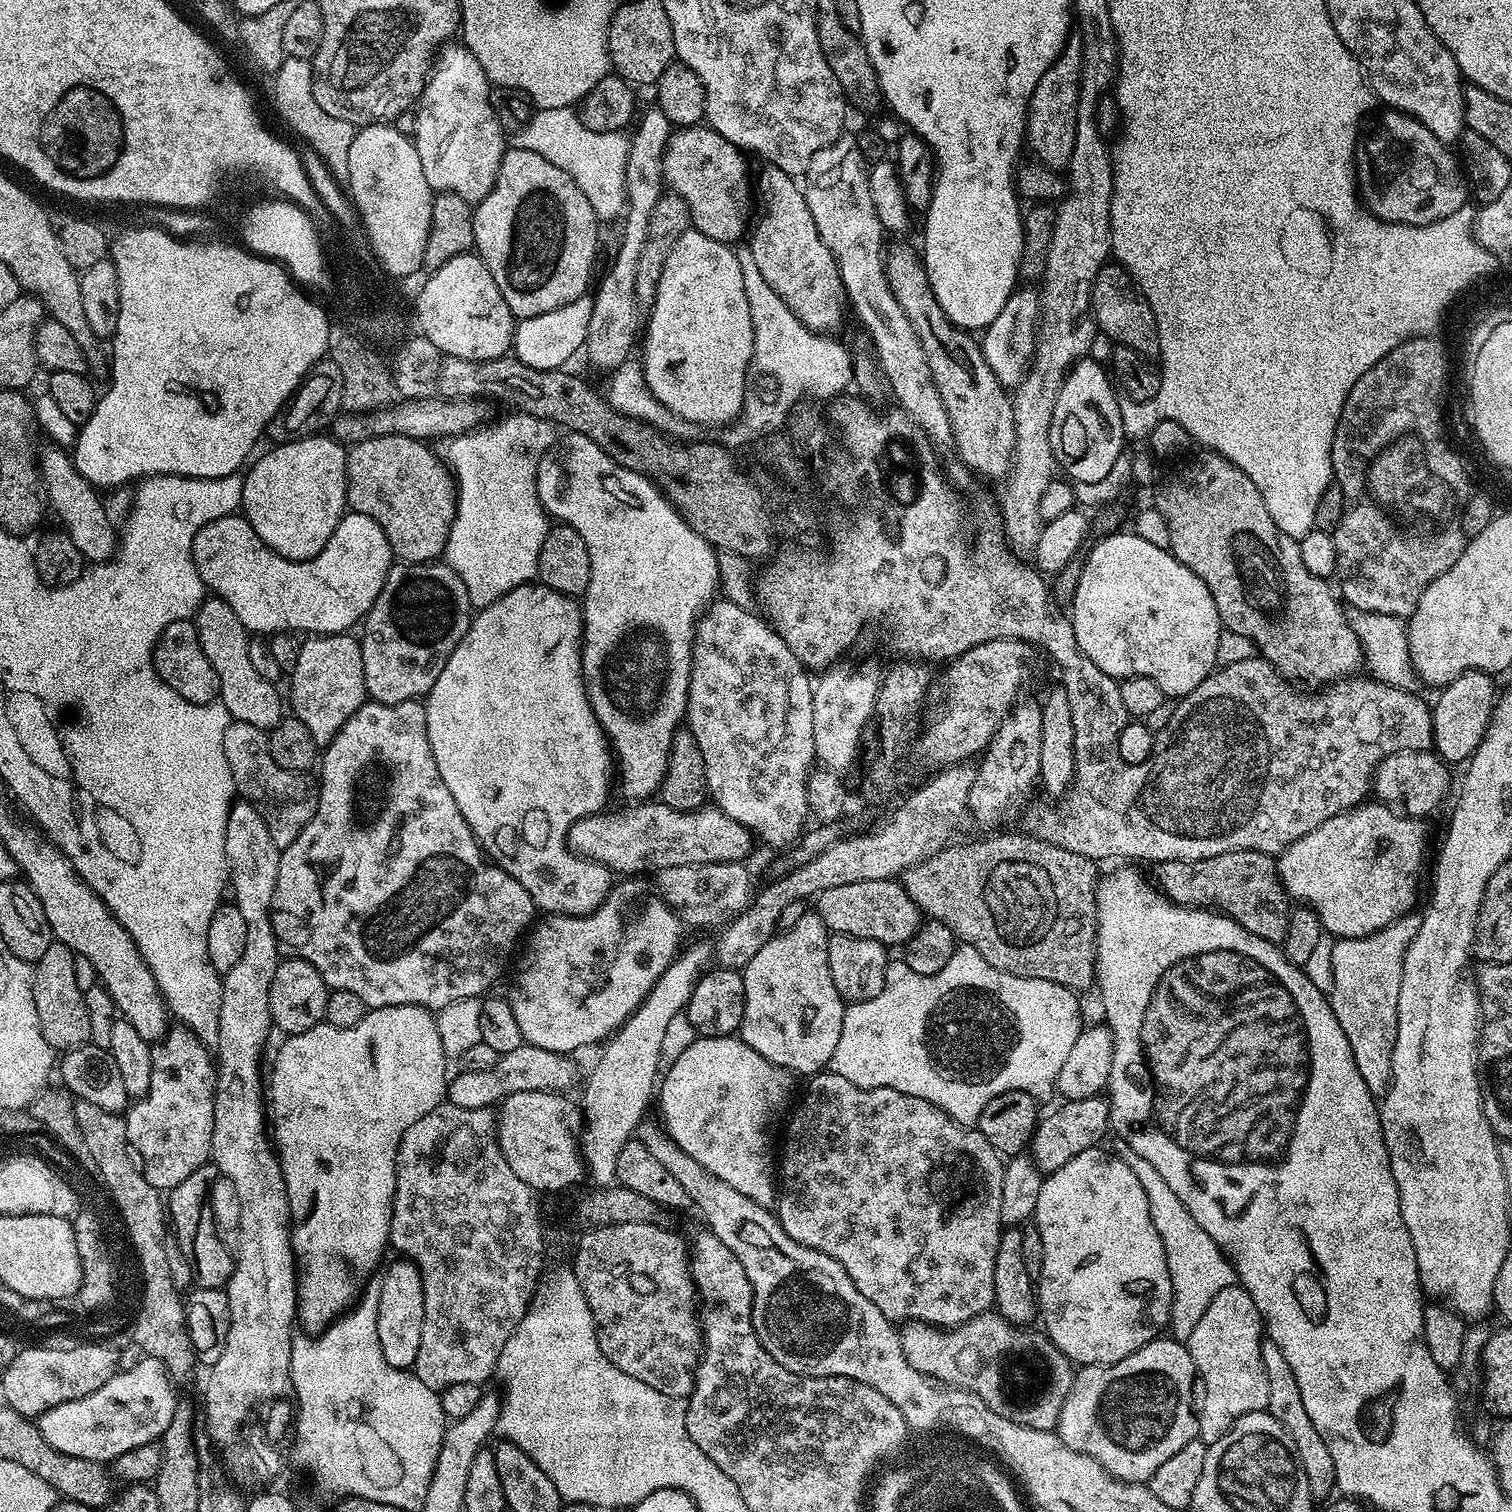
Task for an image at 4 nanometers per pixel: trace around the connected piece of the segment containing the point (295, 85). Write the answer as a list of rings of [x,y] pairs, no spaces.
[[[279,68],[274,73],[273,80],[276,81],[272,84],[270,96],[279,100],[279,105],[274,109],[277,116],[279,115],[292,129],[296,130],[306,140],[304,142],[323,158],[337,180],[347,181],[350,145],[357,134],[356,126],[333,118],[321,110],[318,102],[314,102],[312,86],[306,86],[306,80],[312,80],[312,78],[306,78],[306,70]]]

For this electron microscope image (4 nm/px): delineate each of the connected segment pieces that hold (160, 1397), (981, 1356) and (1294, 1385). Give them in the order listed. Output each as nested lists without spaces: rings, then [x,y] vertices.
[[[140,1358],[133,1368],[117,1371],[94,1394],[86,1394],[86,1398],[78,1398],[74,1402],[62,1402],[62,1406],[54,1406],[38,1417],[41,1434],[54,1450],[62,1454],[74,1455],[101,1462],[118,1459],[126,1450],[134,1450],[138,1446],[146,1446],[151,1440],[159,1441],[163,1437],[166,1426],[170,1426],[170,1418],[174,1418],[178,1393],[175,1392],[173,1381],[164,1371],[162,1362]]]
[[[989,1310],[975,1316],[970,1322],[960,1324],[957,1328],[934,1328],[930,1324],[908,1322],[899,1329],[902,1350],[906,1354],[906,1362],[914,1366],[922,1374],[929,1376],[941,1384],[950,1384],[958,1388],[968,1388],[977,1392],[1002,1418],[1010,1418],[1010,1422],[1030,1426],[1034,1430],[1053,1431],[1060,1417],[1062,1402],[1072,1385],[1074,1365],[1072,1361],[1054,1346],[1054,1342],[1044,1335],[1043,1331],[1032,1326],[1012,1324],[1005,1320],[999,1312]]]
[[[1264,1338],[1260,1342],[1262,1354],[1262,1366],[1266,1370],[1266,1382],[1268,1383],[1268,1406],[1266,1411],[1290,1434],[1291,1445],[1296,1450],[1296,1457],[1300,1459],[1302,1470],[1310,1482],[1310,1490],[1313,1497],[1320,1498],[1328,1491],[1336,1488],[1336,1475],[1334,1474],[1334,1458],[1330,1458],[1330,1450],[1326,1442],[1322,1442],[1322,1434],[1314,1430],[1314,1422],[1310,1422],[1310,1414],[1306,1414],[1306,1406],[1302,1406],[1302,1394],[1298,1394],[1298,1382],[1290,1371],[1290,1365],[1286,1363],[1286,1357],[1282,1350],[1274,1346],[1274,1342]]]

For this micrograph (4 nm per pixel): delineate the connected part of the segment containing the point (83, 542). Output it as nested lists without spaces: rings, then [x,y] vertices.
[[[59,446],[41,449],[38,460],[40,474],[47,490],[49,507],[62,520],[61,524],[83,559],[91,563],[103,563],[118,550],[118,532],[106,516],[103,499],[99,491],[88,480],[82,478],[80,468],[72,461],[71,455]]]

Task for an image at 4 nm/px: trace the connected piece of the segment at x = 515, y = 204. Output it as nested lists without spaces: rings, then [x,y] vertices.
[[[509,147],[498,166],[490,194],[475,205],[472,221],[475,255],[490,270],[513,317],[525,320],[538,314],[550,314],[550,310],[573,304],[579,296],[589,291],[593,283],[592,267],[596,264],[596,251],[600,248],[601,221],[596,219],[594,206],[586,202],[586,194],[578,190],[574,178],[570,178],[566,170],[558,170],[554,162],[546,162],[542,154]]]

